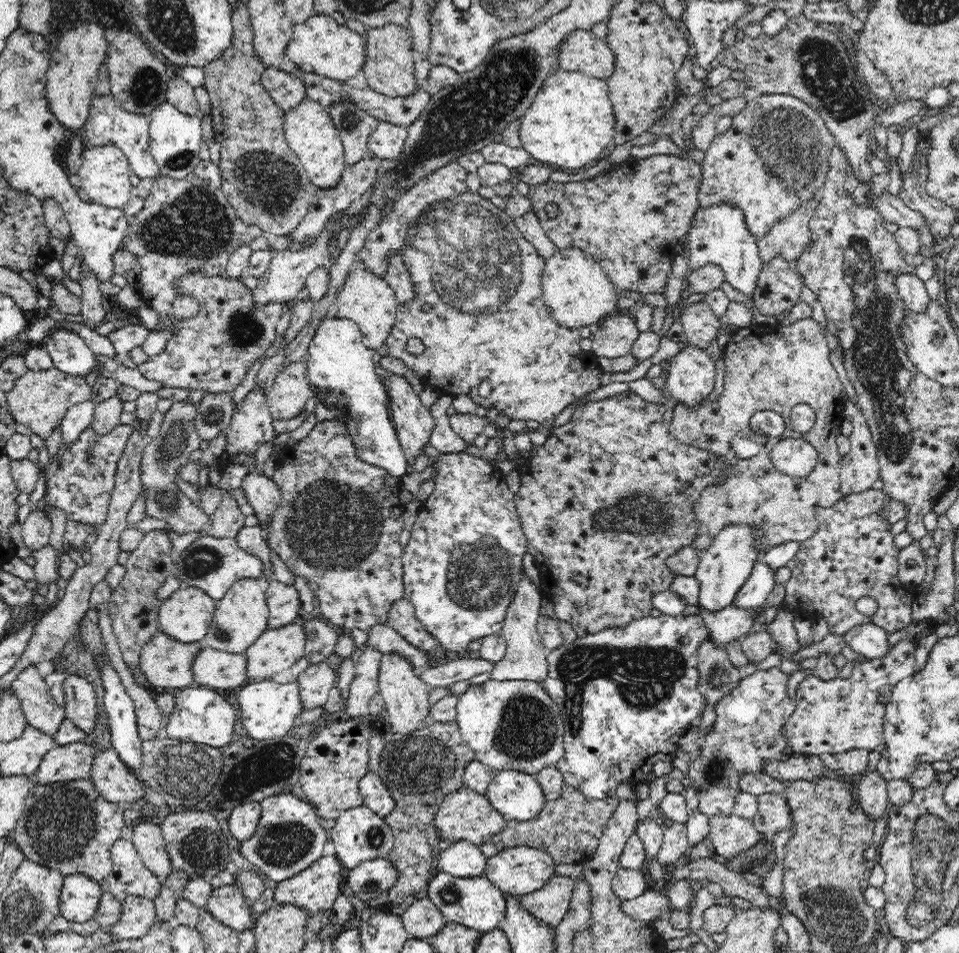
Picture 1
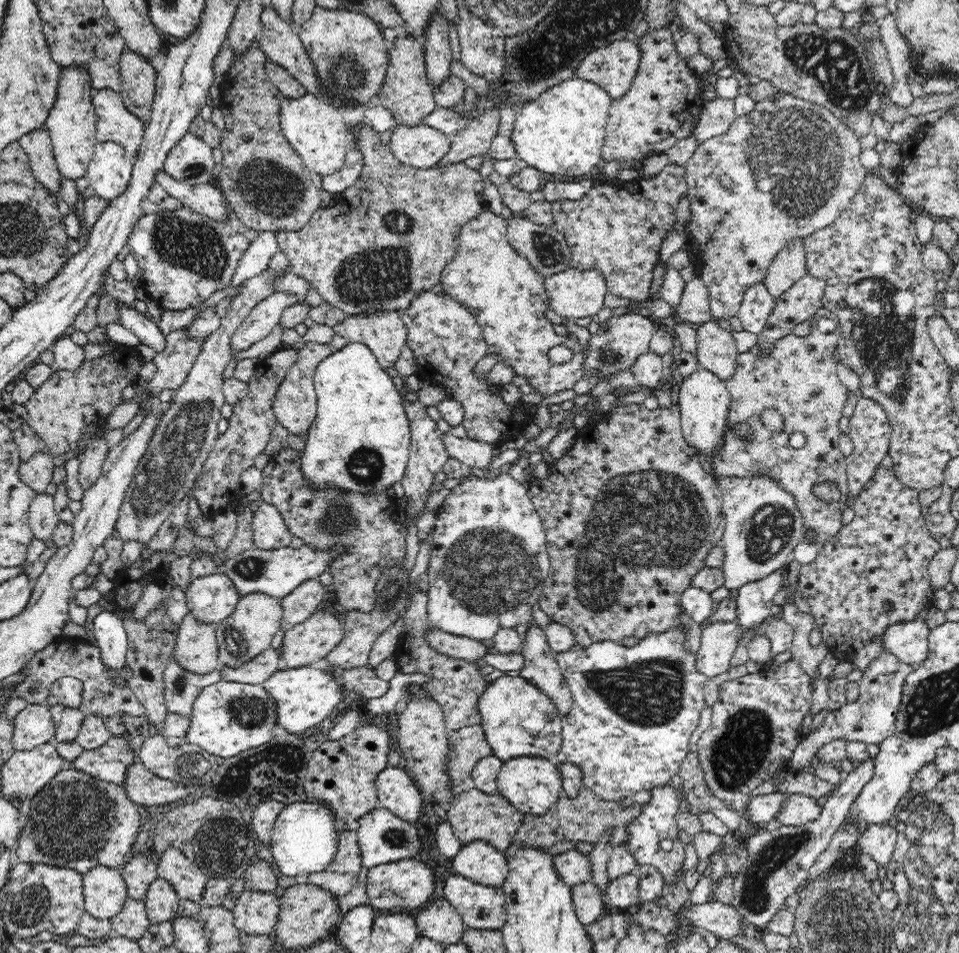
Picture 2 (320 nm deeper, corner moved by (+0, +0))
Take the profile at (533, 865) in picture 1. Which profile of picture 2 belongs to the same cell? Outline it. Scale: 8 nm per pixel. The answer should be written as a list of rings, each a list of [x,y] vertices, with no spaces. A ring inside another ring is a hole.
[[[570,849],[555,856],[554,862],[561,879],[570,886],[592,881],[592,863],[589,854]]]

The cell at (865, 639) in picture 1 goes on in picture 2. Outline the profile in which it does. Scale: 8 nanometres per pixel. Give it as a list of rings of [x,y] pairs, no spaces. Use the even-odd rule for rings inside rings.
[[[922,618],[890,626],[884,633],[886,651],[913,667],[919,667],[930,656],[928,626]]]

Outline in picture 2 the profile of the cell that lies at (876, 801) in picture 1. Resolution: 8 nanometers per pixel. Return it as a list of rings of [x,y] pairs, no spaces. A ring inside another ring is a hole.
[[[893,822],[870,825],[859,837],[861,852],[868,854],[878,866],[887,867],[897,845]]]

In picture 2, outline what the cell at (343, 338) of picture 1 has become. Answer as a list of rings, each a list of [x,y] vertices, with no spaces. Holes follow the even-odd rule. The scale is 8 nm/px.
[[[350,343],[317,364],[313,381],[317,413],[300,460],[300,471],[310,489],[375,495],[386,491],[394,482],[402,481],[411,447],[411,428],[403,405],[404,394],[396,389],[392,377],[379,365],[374,353],[366,345]]]

